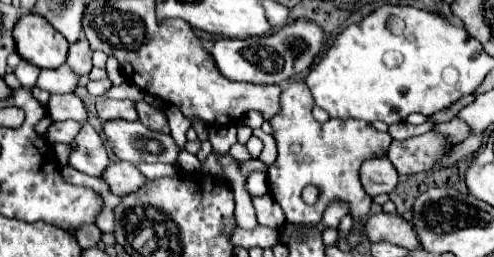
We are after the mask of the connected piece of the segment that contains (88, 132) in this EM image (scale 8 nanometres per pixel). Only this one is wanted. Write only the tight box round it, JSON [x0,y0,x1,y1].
[69,124,111,176]

